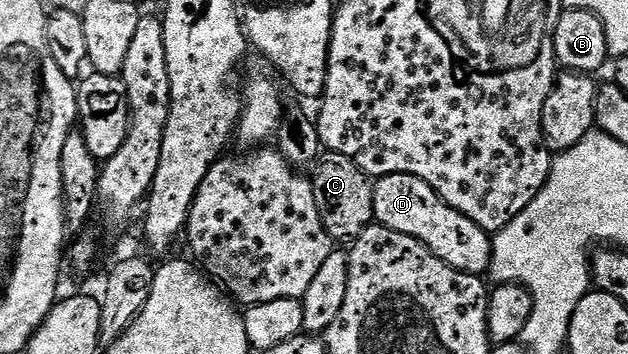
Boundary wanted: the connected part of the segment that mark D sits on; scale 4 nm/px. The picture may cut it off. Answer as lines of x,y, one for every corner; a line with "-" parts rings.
385,175
374,180
375,192
373,193
373,209
375,210
374,222
381,227
388,227
397,233
405,233
419,243
424,243
429,250
445,265
470,275
482,276
491,266
491,252
493,250
492,236
481,225
477,225
469,217
465,217
457,209
453,209
441,198
437,192
425,181
412,175

